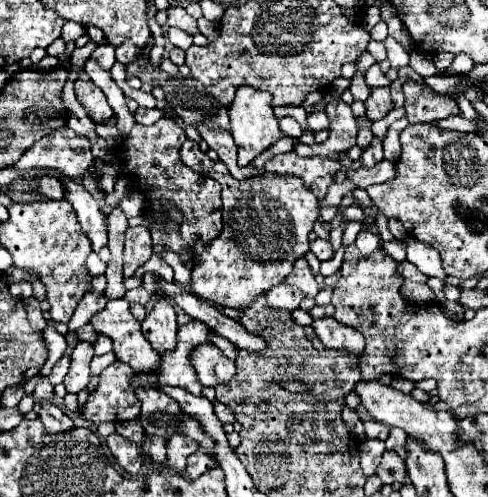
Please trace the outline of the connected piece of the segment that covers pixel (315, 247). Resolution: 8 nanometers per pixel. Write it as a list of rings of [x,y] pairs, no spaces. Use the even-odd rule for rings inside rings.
[[[324,239],[310,241],[310,251],[312,251],[320,261],[326,261],[326,259],[332,257],[332,245],[330,245],[330,241],[324,241]]]

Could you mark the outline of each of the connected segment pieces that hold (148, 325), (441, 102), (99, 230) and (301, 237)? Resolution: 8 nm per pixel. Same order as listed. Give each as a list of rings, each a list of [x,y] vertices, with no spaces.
[[[160,299],[154,305],[152,313],[142,321],[142,333],[158,353],[166,353],[174,349],[178,323],[170,301]]]
[[[406,83],[406,119],[410,123],[434,123],[438,119],[462,115],[458,103],[450,95],[440,95],[432,91],[426,83]]]
[[[60,177],[60,181],[64,187],[64,199],[70,201],[70,205],[74,207],[82,229],[86,231],[88,239],[92,241],[92,249],[98,253],[108,241],[106,217],[98,209],[98,203],[94,201],[94,197],[80,183],[76,183],[74,179],[64,179],[64,177]]]
[[[264,173],[260,177],[236,181],[228,175],[228,183],[222,187],[224,203],[224,229],[210,245],[194,245],[196,255],[202,259],[192,269],[192,291],[204,299],[214,301],[218,307],[226,305],[232,309],[248,307],[256,297],[282,283],[290,273],[294,259],[302,257],[308,251],[308,233],[314,229],[314,223],[320,215],[320,201],[314,193],[308,193],[306,185],[294,175],[276,175]]]

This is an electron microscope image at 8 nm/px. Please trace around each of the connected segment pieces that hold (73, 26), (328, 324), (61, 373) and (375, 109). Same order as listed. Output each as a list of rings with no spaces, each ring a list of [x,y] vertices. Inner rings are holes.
[[[68,21],[68,23],[62,27],[62,39],[66,39],[68,43],[70,43],[70,41],[76,41],[76,39],[82,37],[84,33],[86,33],[84,25],[80,25],[80,23],[76,23],[76,21]]]
[[[332,317],[314,319],[312,329],[316,331],[320,341],[324,341],[324,345],[328,349],[342,349],[342,351],[350,351],[350,353],[362,353],[362,343],[364,343],[362,333],[358,333],[352,327],[346,327],[346,325],[338,323]]]
[[[64,355],[64,357],[54,365],[54,369],[52,369],[50,377],[48,377],[50,383],[52,383],[52,385],[62,383],[64,377],[66,377],[66,373],[68,373],[68,367],[70,367],[70,355]]]
[[[374,87],[370,99],[364,105],[366,105],[366,113],[372,121],[386,117],[388,111],[394,107],[392,97],[390,97],[390,89],[388,87]]]

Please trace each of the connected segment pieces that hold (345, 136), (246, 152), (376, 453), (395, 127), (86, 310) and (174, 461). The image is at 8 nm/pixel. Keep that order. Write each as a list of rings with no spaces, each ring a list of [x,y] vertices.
[[[334,101],[326,105],[326,113],[330,117],[330,137],[323,143],[307,145],[298,142],[294,151],[301,157],[328,157],[336,151],[346,151],[356,145],[358,125],[352,115],[352,109],[344,101]]]
[[[240,87],[228,111],[230,111],[230,123],[232,123],[232,137],[238,145],[238,165],[240,167],[250,165],[260,153],[264,153],[268,147],[272,147],[282,137],[278,119],[272,109],[272,95],[266,91],[258,91],[254,87]]]
[[[366,439],[360,443],[360,465],[366,477],[376,475],[376,469],[380,465],[380,457],[384,453],[384,441],[376,441],[376,439]]]
[[[402,119],[402,123],[396,121],[396,123],[390,125],[388,135],[386,135],[384,143],[382,143],[386,157],[398,157],[398,155],[400,155],[400,141],[398,141],[398,135],[400,135],[400,131],[402,131],[406,125],[408,125],[406,119]]]
[[[94,289],[88,291],[88,293],[84,295],[84,299],[78,303],[78,307],[76,307],[76,311],[74,311],[74,315],[72,315],[70,323],[68,323],[70,331],[76,331],[78,327],[82,327],[82,323],[88,323],[90,317],[92,317],[94,313],[102,311],[104,307],[106,307],[106,297],[104,297],[104,293],[94,291]]]
[[[174,433],[174,437],[170,437],[166,449],[168,449],[168,461],[166,461],[168,467],[170,467],[172,471],[176,471],[176,473],[184,473],[184,469],[186,469],[186,459],[188,459],[192,453],[196,453],[198,441],[190,439],[190,437],[182,437],[180,433]]]

